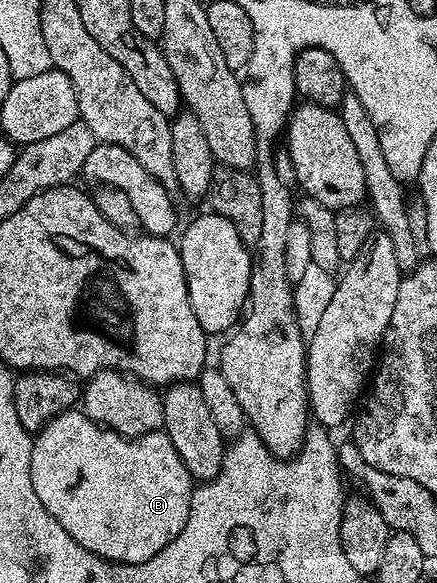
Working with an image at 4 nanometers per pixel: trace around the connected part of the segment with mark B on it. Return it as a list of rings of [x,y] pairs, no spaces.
[[[71,409],[58,415],[46,424],[41,431],[33,436],[34,448],[30,454],[30,476],[32,477],[32,489],[36,489],[36,497],[44,505],[44,509],[56,522],[84,549],[88,549],[93,555],[99,555],[101,559],[109,559],[112,563],[146,563],[160,549],[167,547],[174,538],[184,529],[188,521],[188,509],[190,508],[190,493],[192,490],[192,480],[184,461],[180,461],[180,453],[176,453],[176,445],[166,436],[165,430],[159,429],[150,431],[147,435],[140,435],[137,439],[127,439],[125,435],[118,435],[115,431],[108,431],[101,427],[99,423],[94,423],[81,410]]]

